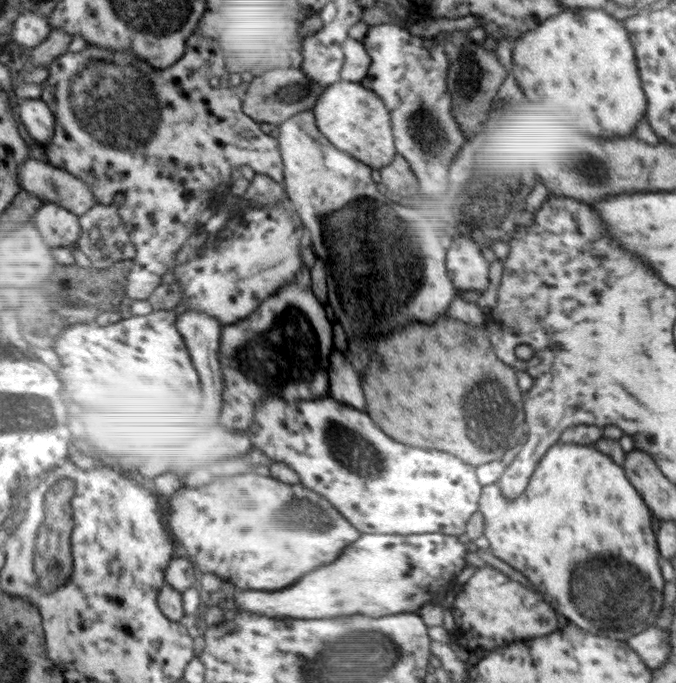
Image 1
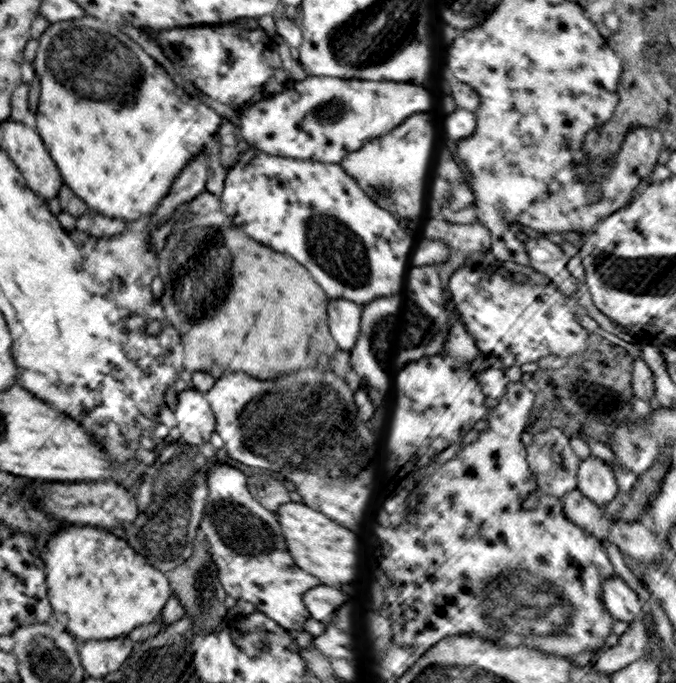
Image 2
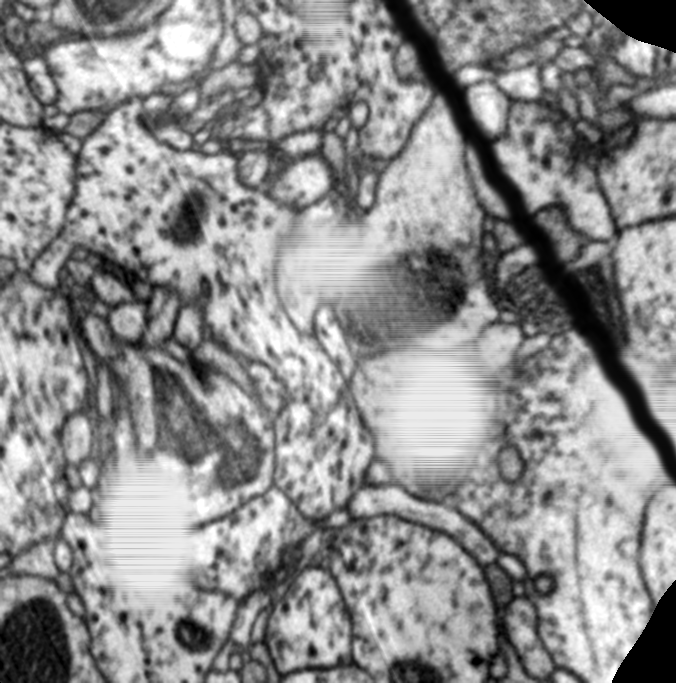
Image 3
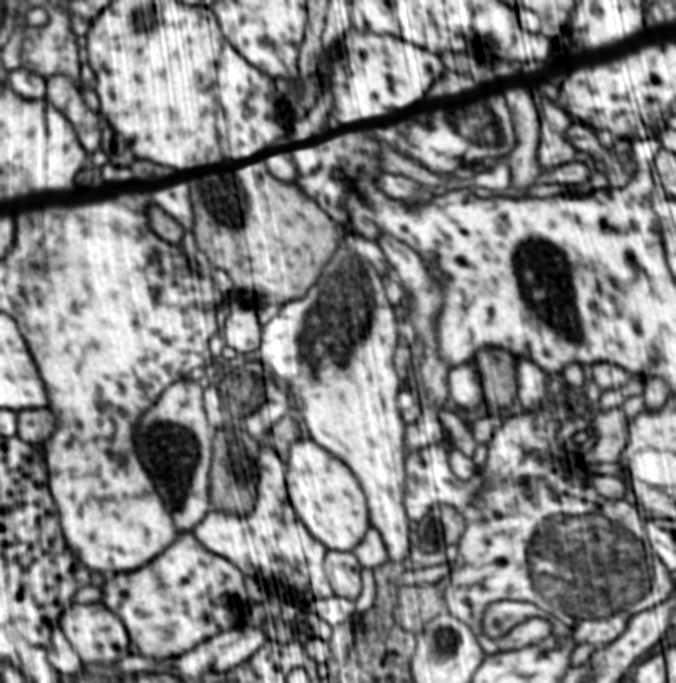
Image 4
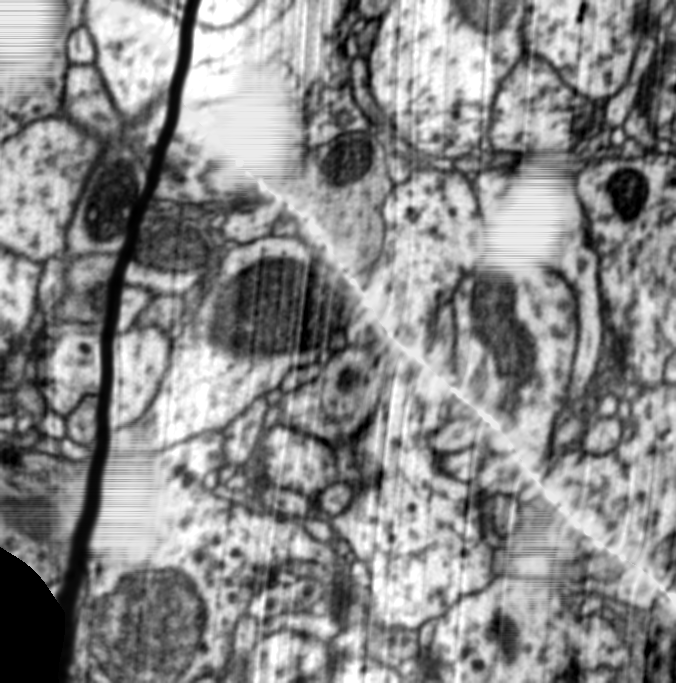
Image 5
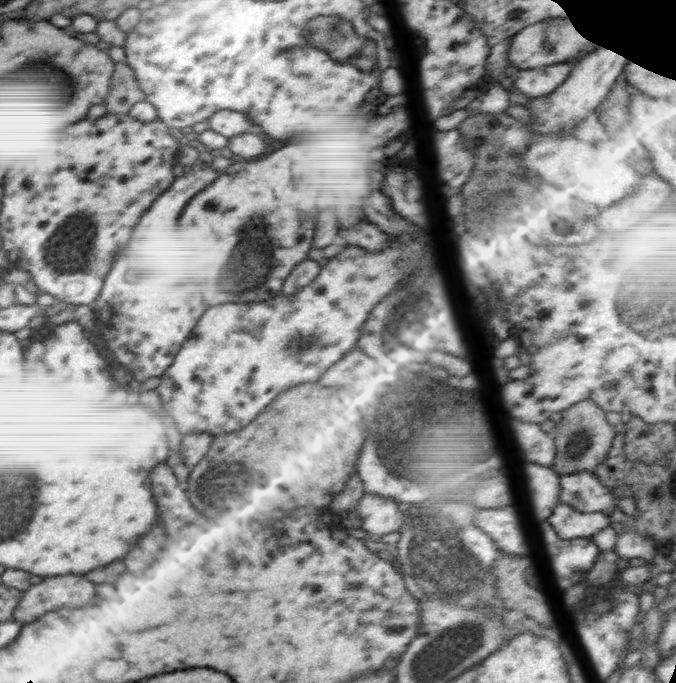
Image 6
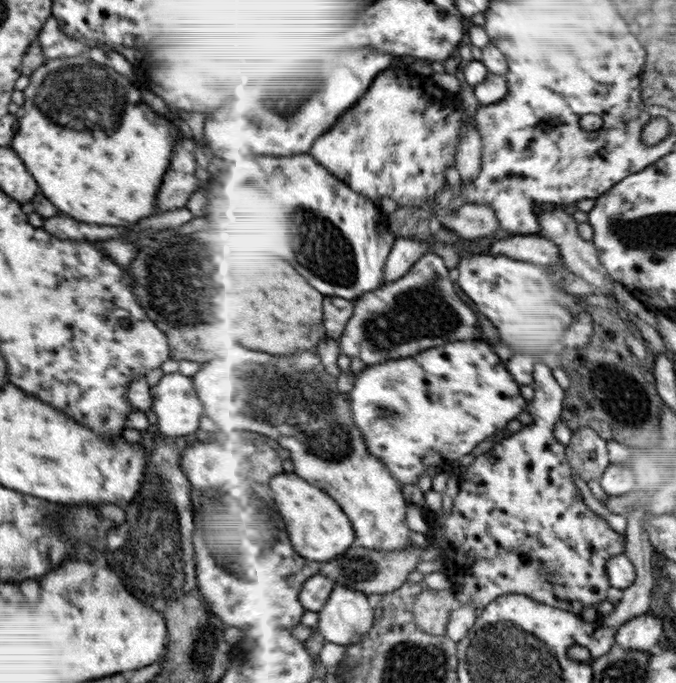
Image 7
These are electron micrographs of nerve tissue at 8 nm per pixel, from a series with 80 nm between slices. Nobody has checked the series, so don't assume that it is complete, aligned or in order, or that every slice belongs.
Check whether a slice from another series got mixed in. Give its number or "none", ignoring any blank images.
none

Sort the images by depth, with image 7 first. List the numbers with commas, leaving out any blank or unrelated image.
7, 2, 1, 6, 5, 3, 4

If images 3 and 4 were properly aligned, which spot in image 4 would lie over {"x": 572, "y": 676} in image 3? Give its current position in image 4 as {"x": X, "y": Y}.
{"x": 32, "y": 95}

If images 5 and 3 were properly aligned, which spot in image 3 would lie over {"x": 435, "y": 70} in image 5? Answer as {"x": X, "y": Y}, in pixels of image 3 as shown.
{"x": 409, "y": 598}

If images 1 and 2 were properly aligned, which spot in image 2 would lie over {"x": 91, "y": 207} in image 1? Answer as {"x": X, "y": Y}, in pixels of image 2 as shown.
{"x": 562, "y": 496}

